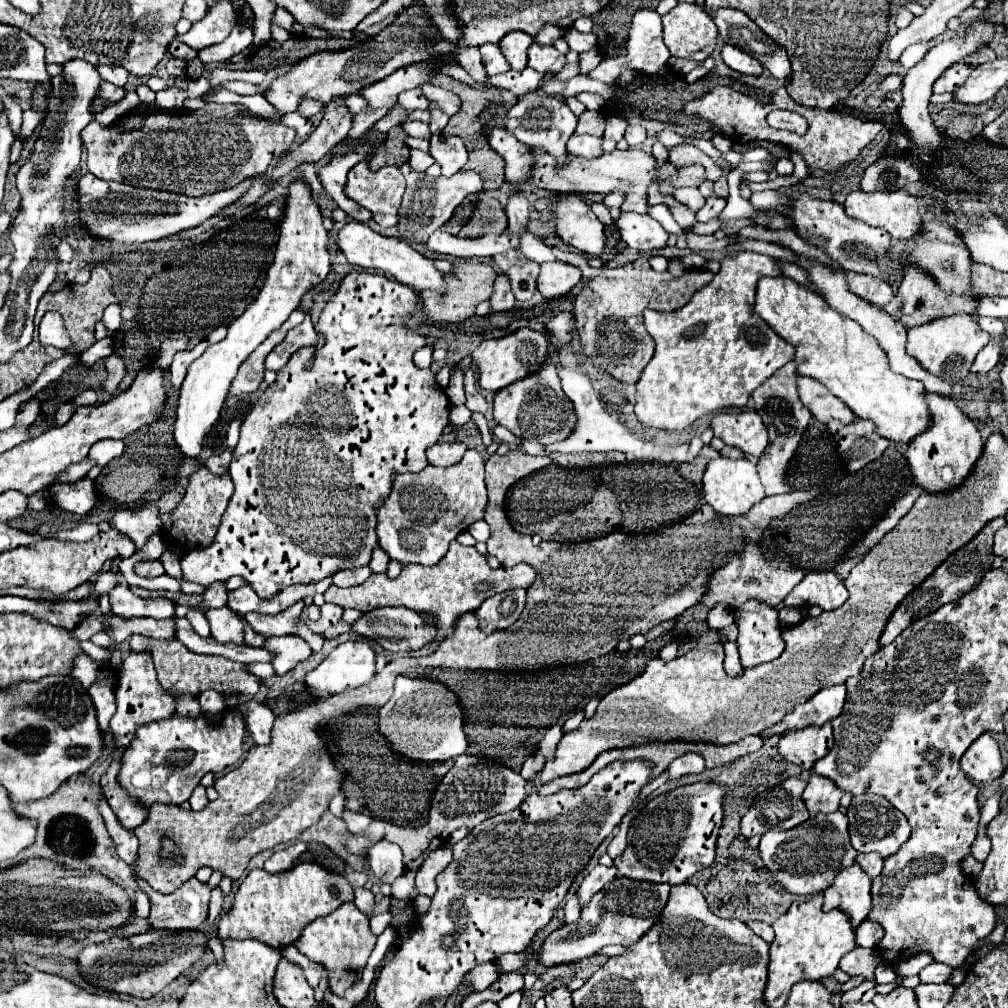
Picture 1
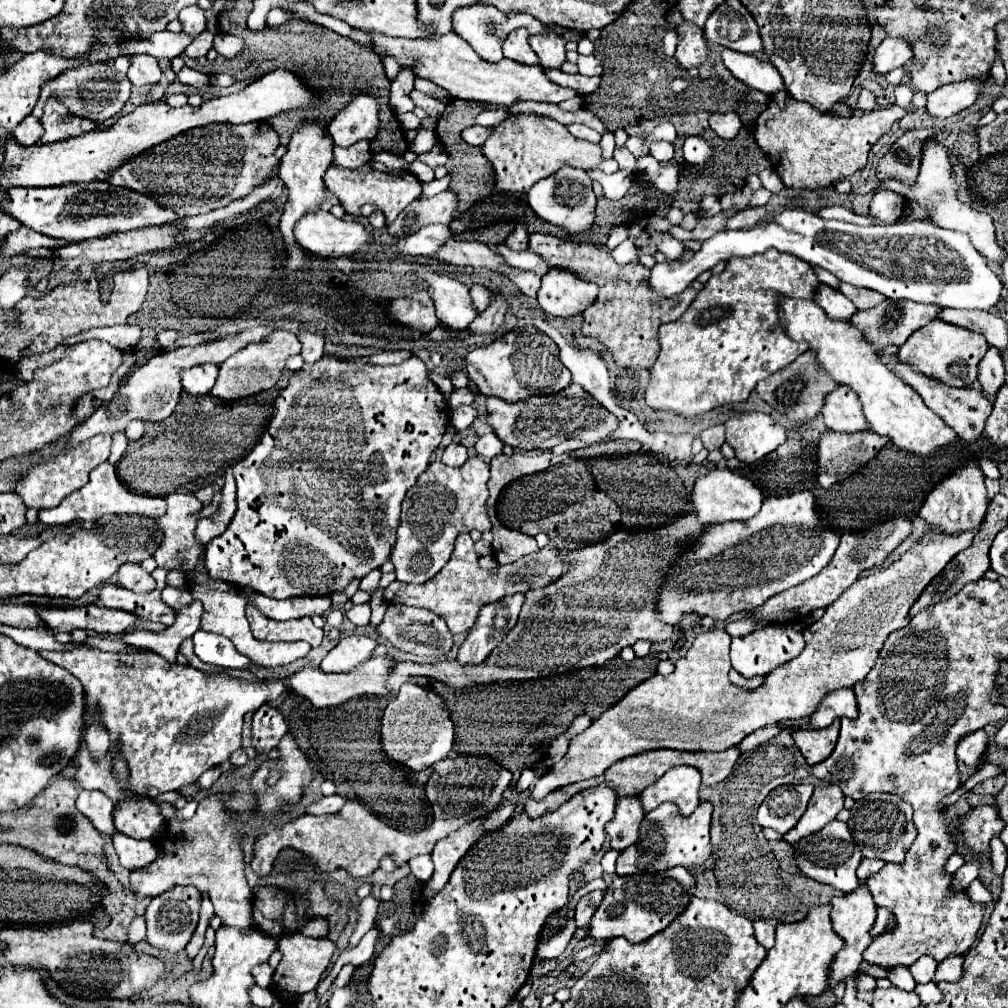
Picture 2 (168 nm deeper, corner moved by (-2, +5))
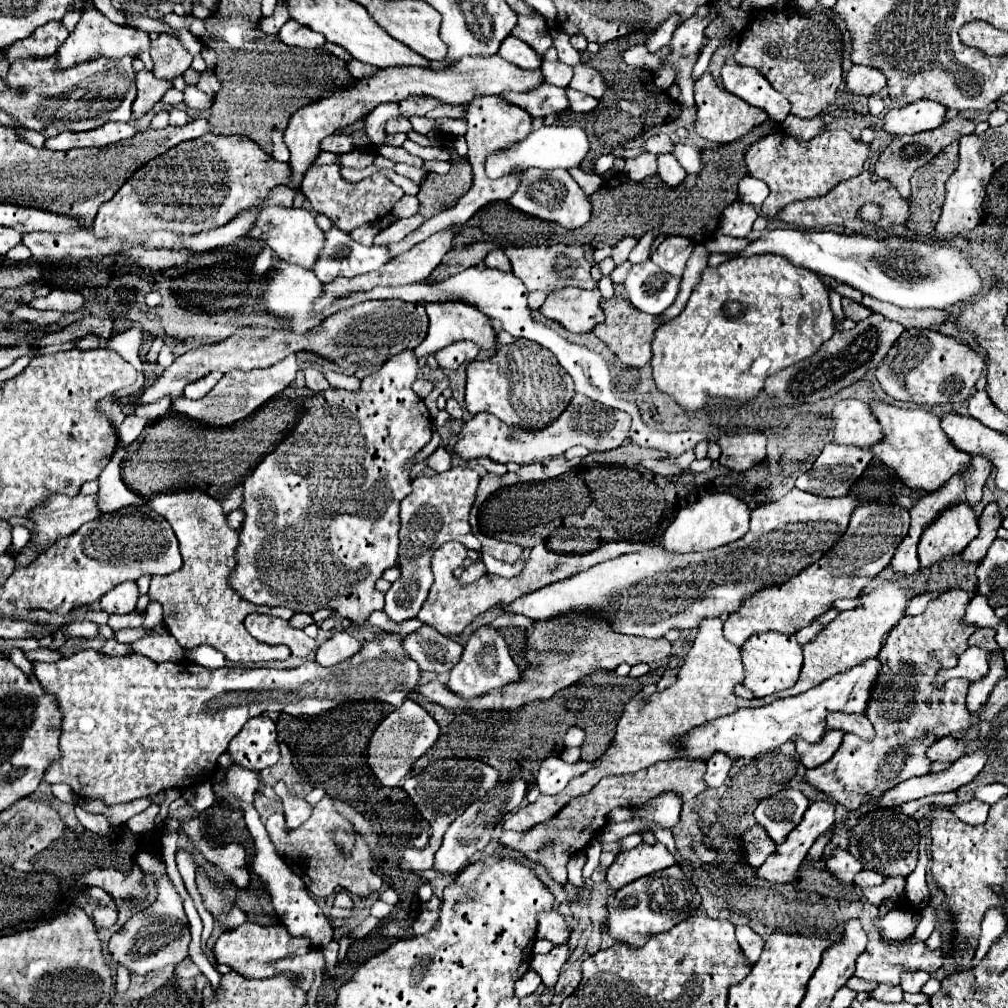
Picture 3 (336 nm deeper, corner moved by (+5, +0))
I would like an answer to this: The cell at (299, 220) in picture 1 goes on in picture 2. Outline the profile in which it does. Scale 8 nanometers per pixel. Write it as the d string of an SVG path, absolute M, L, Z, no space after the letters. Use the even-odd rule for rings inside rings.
M302 122L298 124L298 128L294 130L292 134L292 140L288 144L288 152L284 154L282 158L282 164L280 164L280 178L284 180L286 184L286 190L288 190L288 204L282 212L282 220L280 220L280 232L284 236L284 242L286 242L286 252L288 252L288 258L286 258L286 266L284 266L284 274L286 278L294 278L298 272L304 270L304 264L310 262L310 258L306 256L306 252L298 246L298 242L294 240L294 234L292 234L292 228L294 224L310 210L318 210L322 200L324 200L324 172L328 170L328 166L332 164L334 160L334 154L332 154L332 148L334 148L334 142L330 140L328 136L328 130L324 126L320 126L318 122Z

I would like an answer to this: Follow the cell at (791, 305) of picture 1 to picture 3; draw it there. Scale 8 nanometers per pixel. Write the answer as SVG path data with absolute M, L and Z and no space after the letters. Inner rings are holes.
M869 401L871 413L875 413L875 419L879 421L883 429L883 441L871 445L871 451L885 461L887 467L891 467L899 479L921 491L937 491L947 479L951 479L955 473L959 473L969 463L969 455L961 453L949 437L939 427L939 417L931 411L923 409L903 409L897 405L889 405L885 401Z

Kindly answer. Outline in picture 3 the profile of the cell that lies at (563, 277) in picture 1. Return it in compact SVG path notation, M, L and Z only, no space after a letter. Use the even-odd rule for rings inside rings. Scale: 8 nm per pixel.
M563 287L547 295L545 303L539 307L539 313L561 323L573 333L587 333L605 319L599 299L601 293L597 289L587 291L579 287Z

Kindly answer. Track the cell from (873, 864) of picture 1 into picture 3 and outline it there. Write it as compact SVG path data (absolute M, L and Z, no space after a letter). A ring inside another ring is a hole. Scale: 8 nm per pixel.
M863 869L863 871L859 871L859 873L855 875L855 885L859 885L859 887L865 887L865 885L881 885L883 881L885 881L885 879L883 879L881 873L867 871L867 869Z

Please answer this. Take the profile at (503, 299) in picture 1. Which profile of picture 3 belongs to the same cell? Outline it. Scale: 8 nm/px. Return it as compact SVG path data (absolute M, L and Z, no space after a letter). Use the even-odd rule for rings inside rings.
M459 341L455 345L449 345L445 349L441 349L435 357L437 357L437 363L439 367L445 367L445 369L455 369L463 363L469 363L473 359L479 357L479 345L471 345L471 341Z

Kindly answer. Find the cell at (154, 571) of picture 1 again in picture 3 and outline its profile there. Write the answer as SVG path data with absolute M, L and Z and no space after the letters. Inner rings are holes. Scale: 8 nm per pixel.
M125 581L123 585L111 589L107 595L101 597L101 607L107 613L127 613L127 611L135 609L137 599L139 599L137 583L135 581L131 581L131 583Z

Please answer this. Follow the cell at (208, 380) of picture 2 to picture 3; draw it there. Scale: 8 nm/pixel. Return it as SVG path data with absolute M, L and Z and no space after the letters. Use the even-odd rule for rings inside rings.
M213 371L213 373L209 373L207 377L201 377L199 381L193 381L191 385L185 387L185 397L187 397L187 399L201 399L201 397L205 397L205 395L209 393L209 389L215 387L221 377L223 377L223 373Z

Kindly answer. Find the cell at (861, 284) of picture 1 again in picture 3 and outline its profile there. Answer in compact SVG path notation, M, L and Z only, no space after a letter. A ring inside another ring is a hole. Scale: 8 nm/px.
M843 297L843 313L845 313L845 317L847 319L851 319L851 321L861 321L861 319L867 319L873 311L871 309L867 309L865 305L861 305L861 303L857 303L857 301L853 301L853 299L849 299L849 297Z

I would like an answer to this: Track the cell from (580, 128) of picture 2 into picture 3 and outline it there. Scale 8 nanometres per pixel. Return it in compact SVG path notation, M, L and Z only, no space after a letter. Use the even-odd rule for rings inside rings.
M545 125L537 131L533 131L527 139L519 141L511 149L493 153L487 157L487 175L489 177L503 177L511 171L523 171L529 167L539 167L539 169L579 169L581 161L585 159L589 151L589 139L587 133L581 127L565 127L565 125Z

